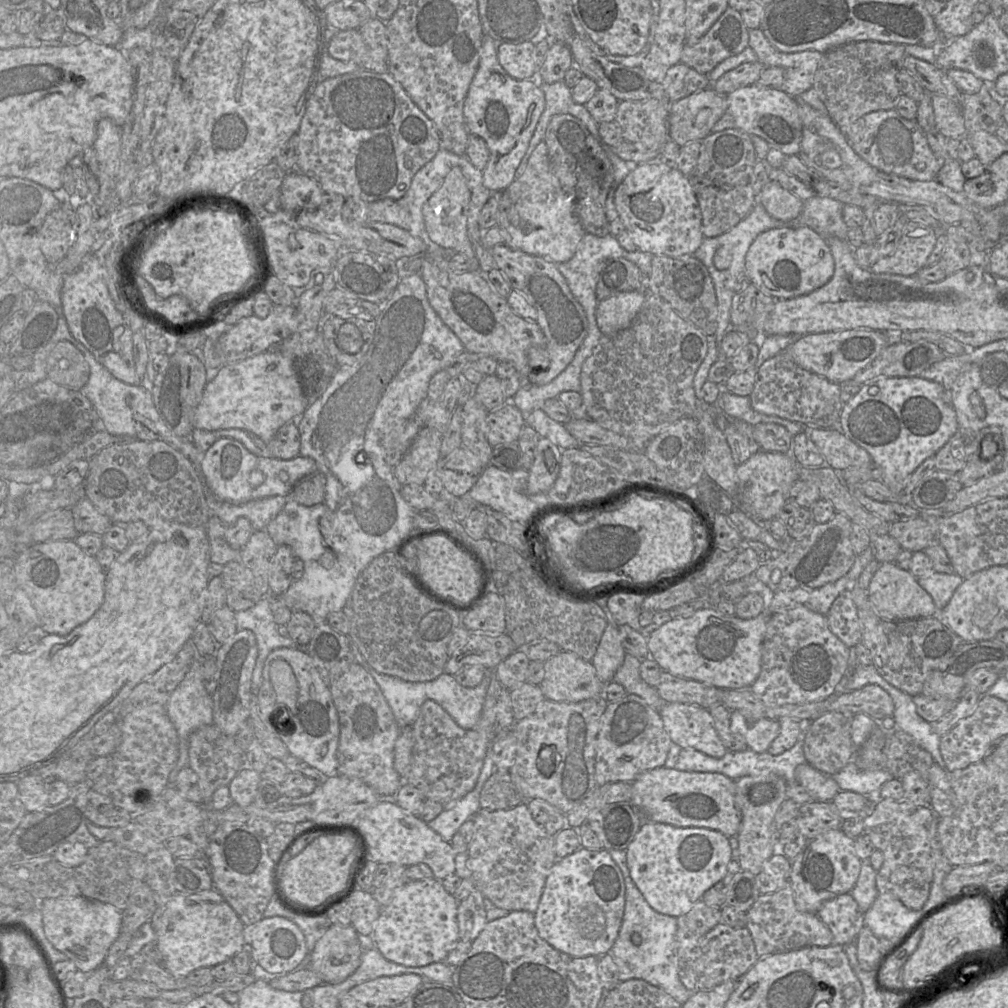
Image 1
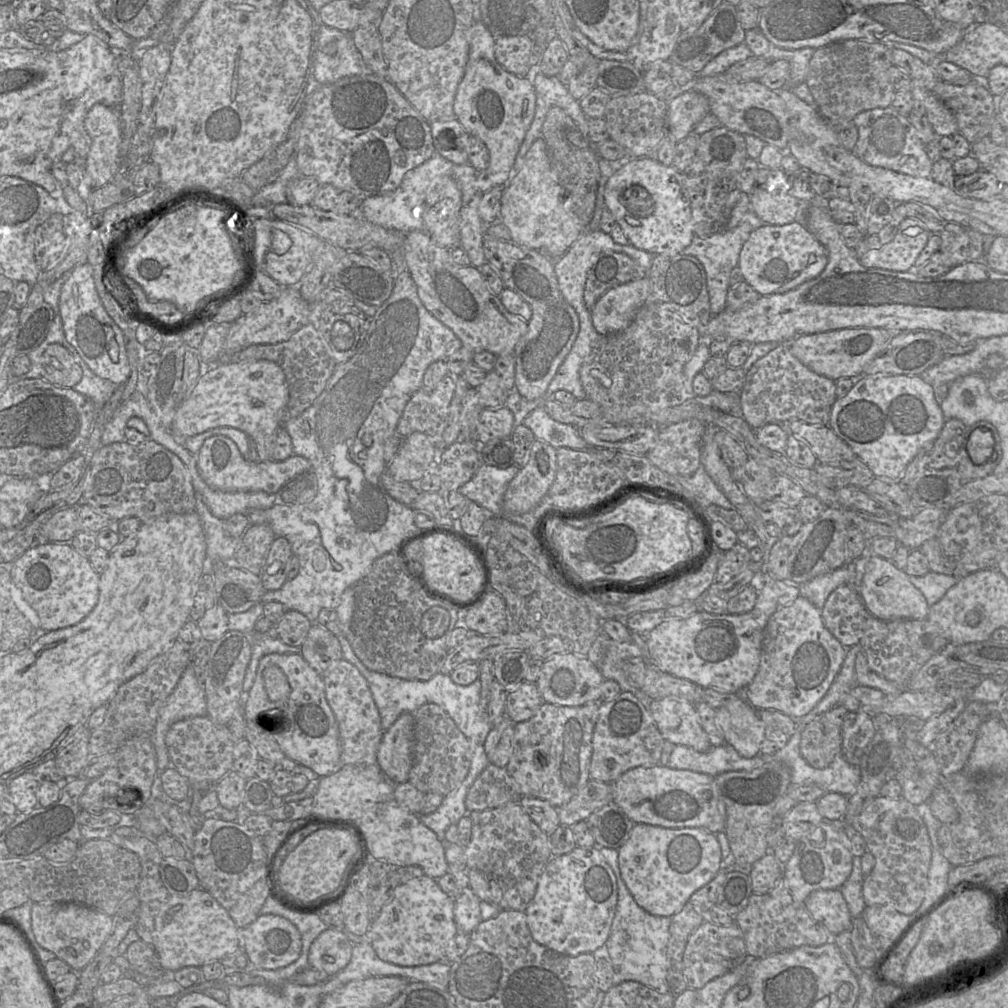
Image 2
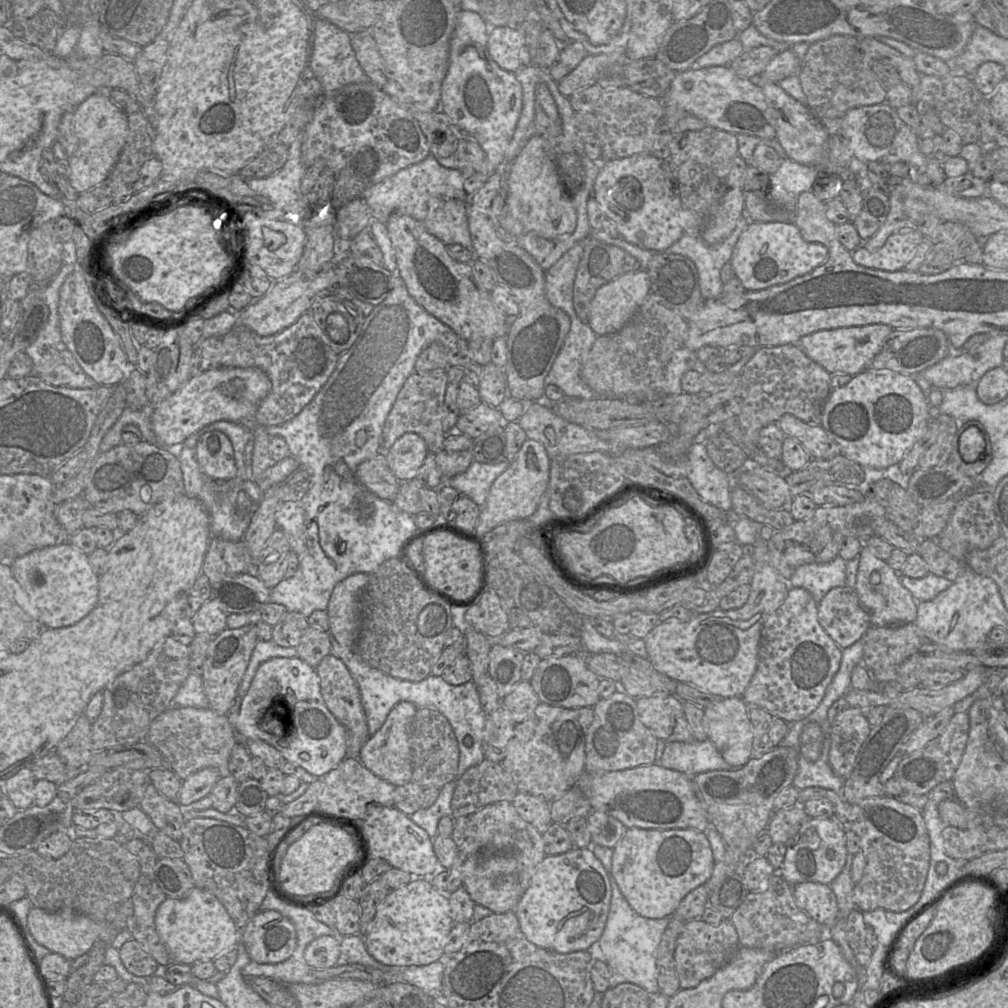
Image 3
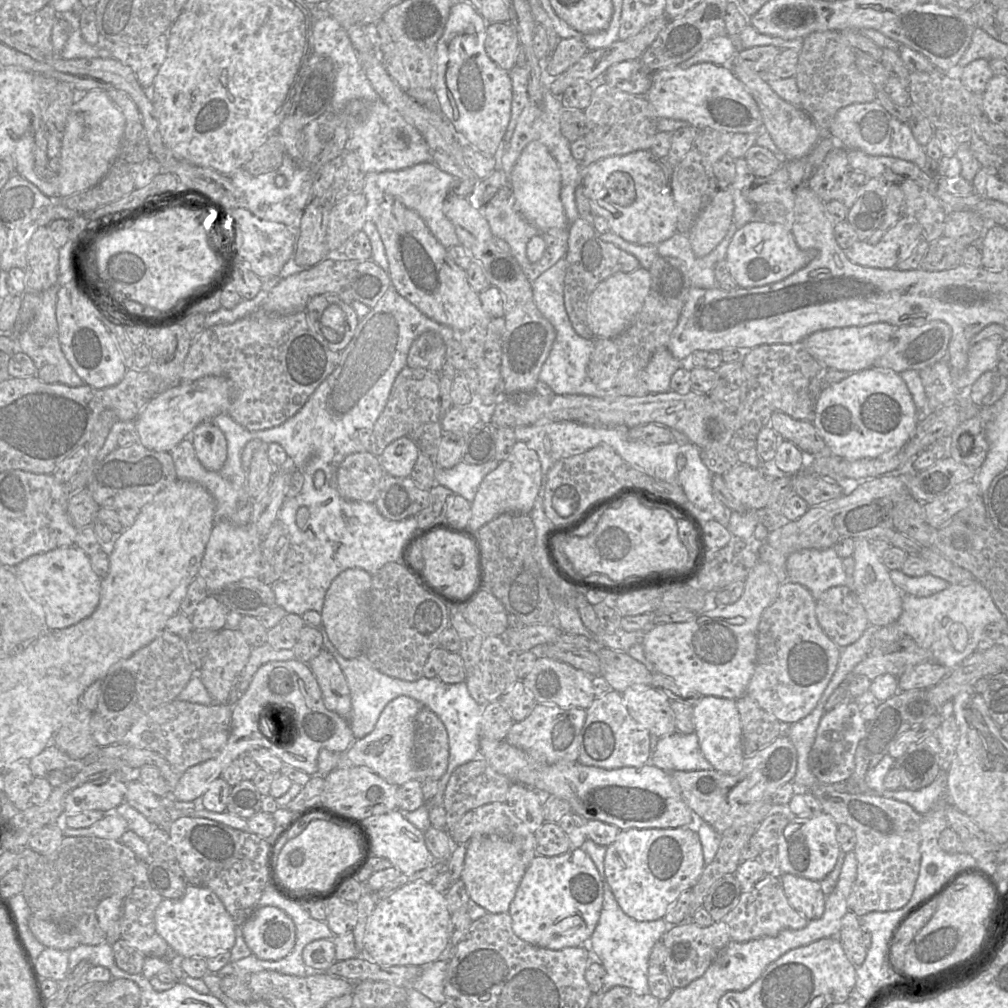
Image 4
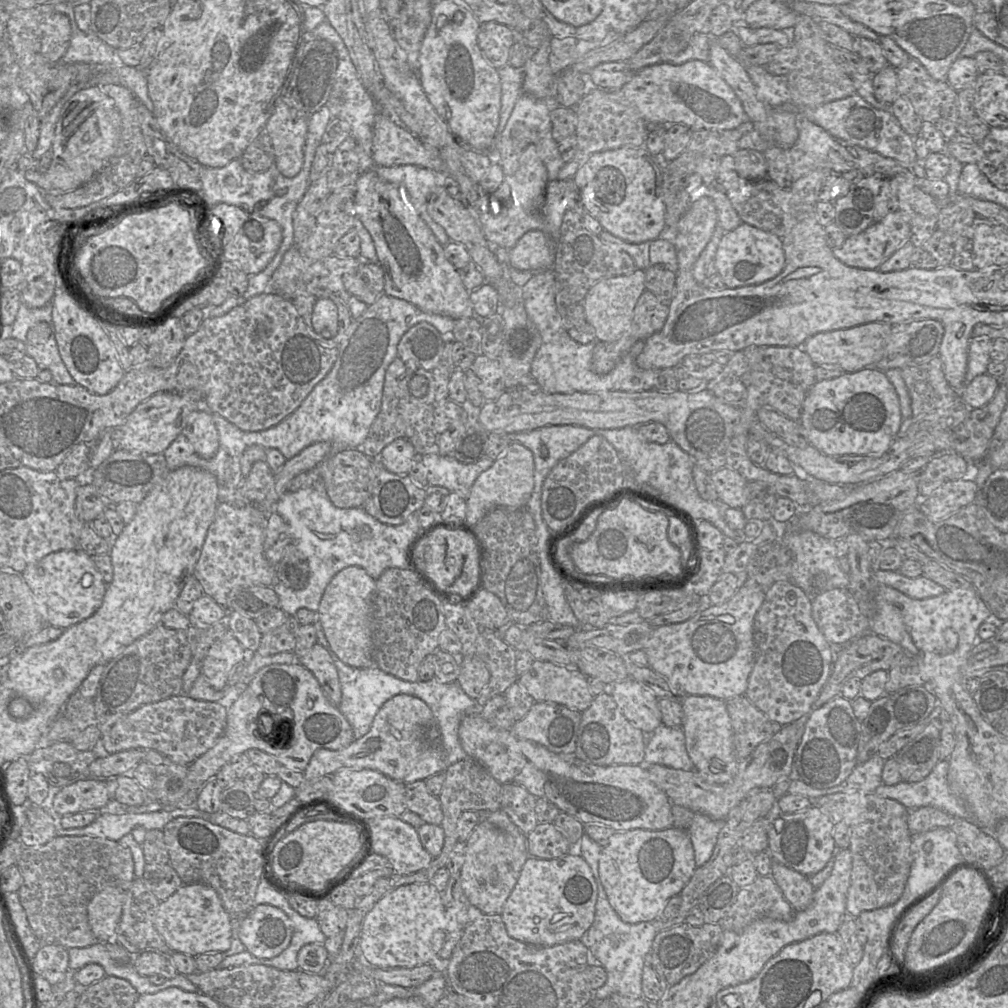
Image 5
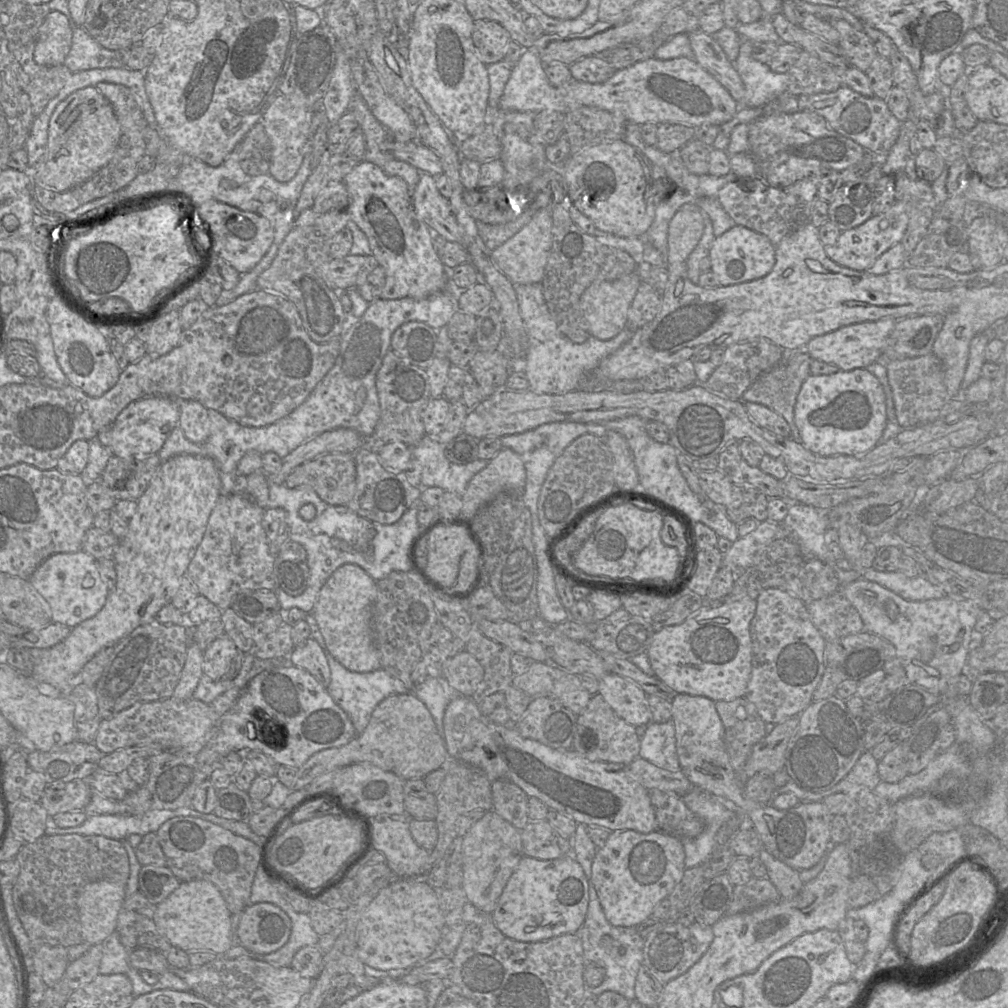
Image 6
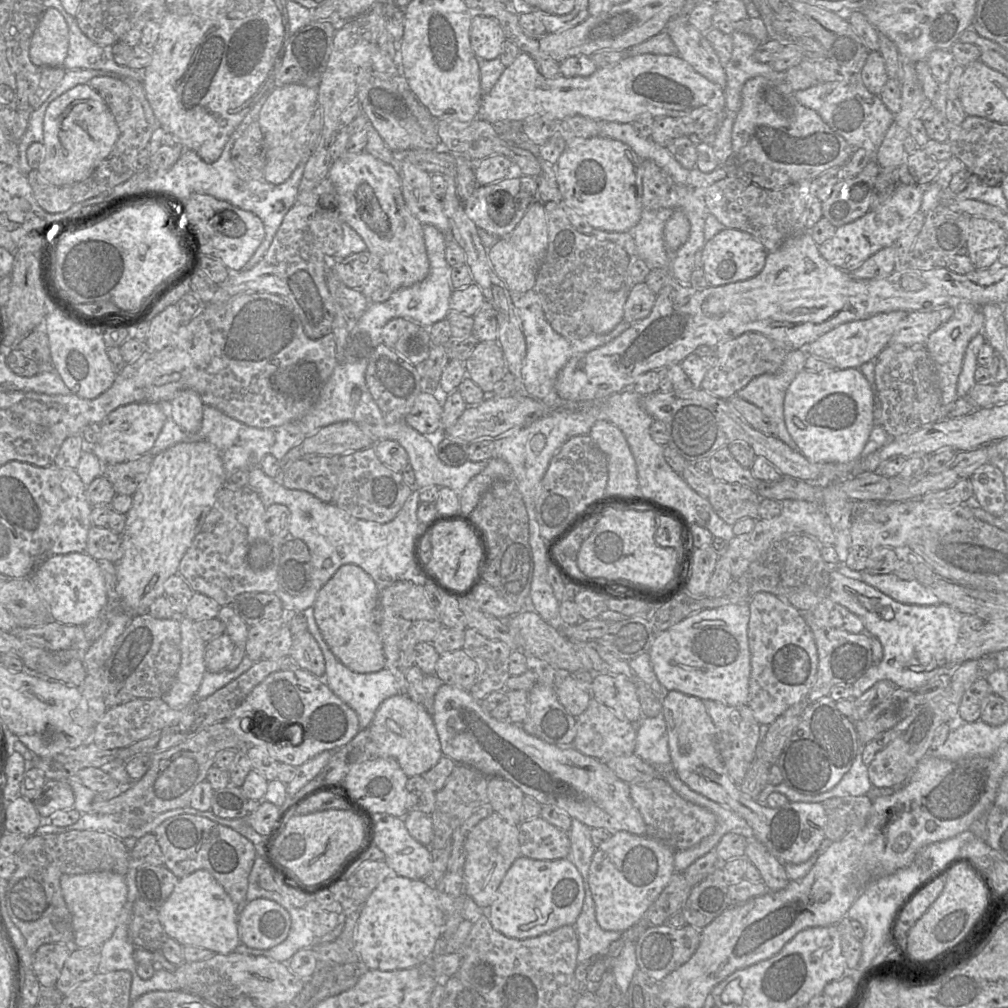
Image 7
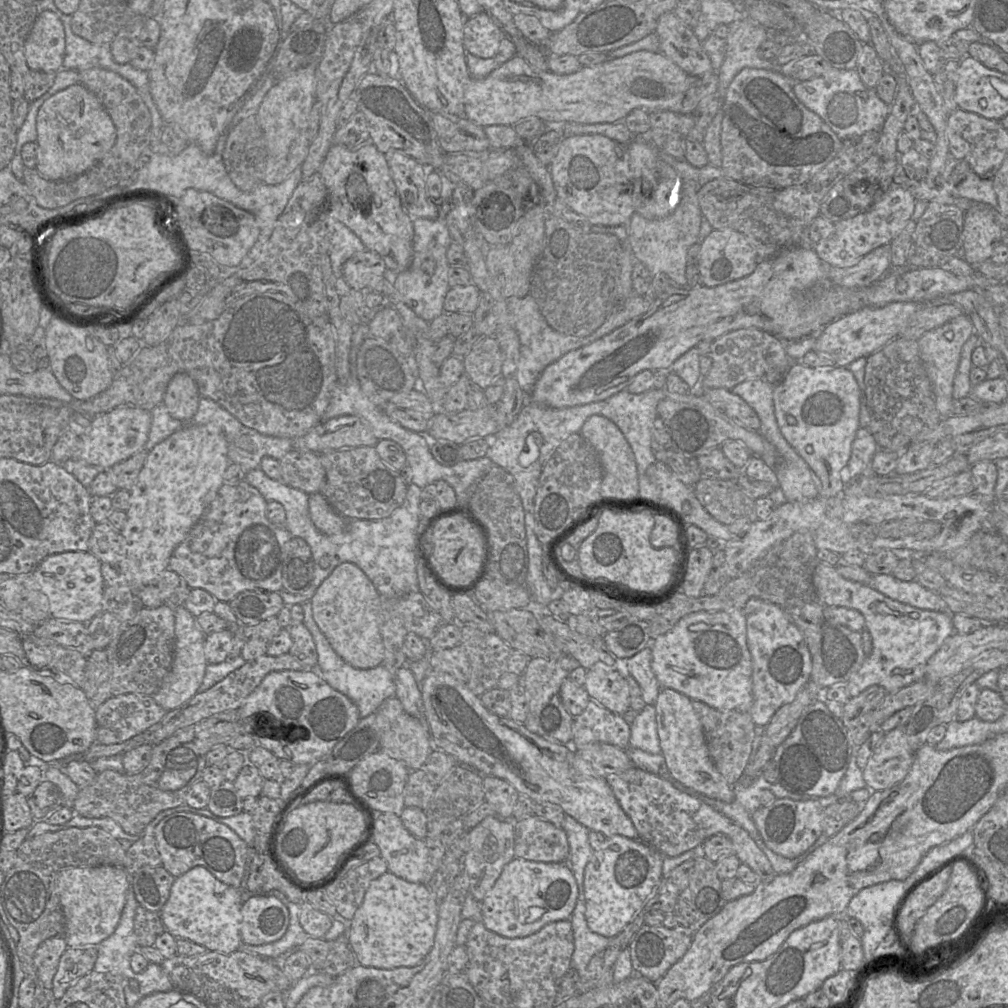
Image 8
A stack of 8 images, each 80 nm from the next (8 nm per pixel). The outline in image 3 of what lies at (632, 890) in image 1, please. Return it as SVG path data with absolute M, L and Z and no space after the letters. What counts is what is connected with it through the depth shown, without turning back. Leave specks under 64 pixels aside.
M594 843L590 844L588 848L599 859L608 873L612 891L606 924L598 940L604 961L610 969L609 988L622 983L632 983L650 993L660 993L657 983L656 951L670 923L670 917L649 919L638 915L622 895L611 874L613 849Z

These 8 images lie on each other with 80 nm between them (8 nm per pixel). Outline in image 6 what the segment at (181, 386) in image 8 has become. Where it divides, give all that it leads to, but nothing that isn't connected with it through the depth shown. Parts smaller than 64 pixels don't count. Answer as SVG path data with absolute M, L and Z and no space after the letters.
M179 401L180 417L178 425L191 442L204 443L210 435L208 409L198 401Z

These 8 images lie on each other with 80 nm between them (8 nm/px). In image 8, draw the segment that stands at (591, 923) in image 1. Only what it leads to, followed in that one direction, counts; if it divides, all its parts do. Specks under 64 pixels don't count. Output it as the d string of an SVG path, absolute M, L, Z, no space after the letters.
M515 857L506 864L480 902L479 920L505 938L524 938L545 925L569 920L578 898L578 886L567 863L534 862Z

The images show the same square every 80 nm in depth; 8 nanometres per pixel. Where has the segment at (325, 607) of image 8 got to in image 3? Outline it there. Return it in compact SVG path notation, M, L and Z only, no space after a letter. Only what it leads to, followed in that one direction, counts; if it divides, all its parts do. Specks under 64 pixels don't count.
M355 573L339 582L327 607L330 634L343 647L354 649L359 630L359 602L369 574Z

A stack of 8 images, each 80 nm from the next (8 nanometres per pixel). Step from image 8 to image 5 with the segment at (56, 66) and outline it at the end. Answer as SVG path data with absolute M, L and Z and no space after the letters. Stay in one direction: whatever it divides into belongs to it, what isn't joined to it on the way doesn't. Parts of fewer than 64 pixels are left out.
M53 12L42 23L41 54L52 62L62 60L71 39L71 23L62 13Z

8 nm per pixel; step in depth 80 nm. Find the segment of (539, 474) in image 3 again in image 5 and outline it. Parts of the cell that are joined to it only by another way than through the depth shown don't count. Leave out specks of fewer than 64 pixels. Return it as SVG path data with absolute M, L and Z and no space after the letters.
M512 442L506 451L475 480L466 499L465 522L474 526L488 512L497 507L525 507L534 488L534 457L530 449Z

